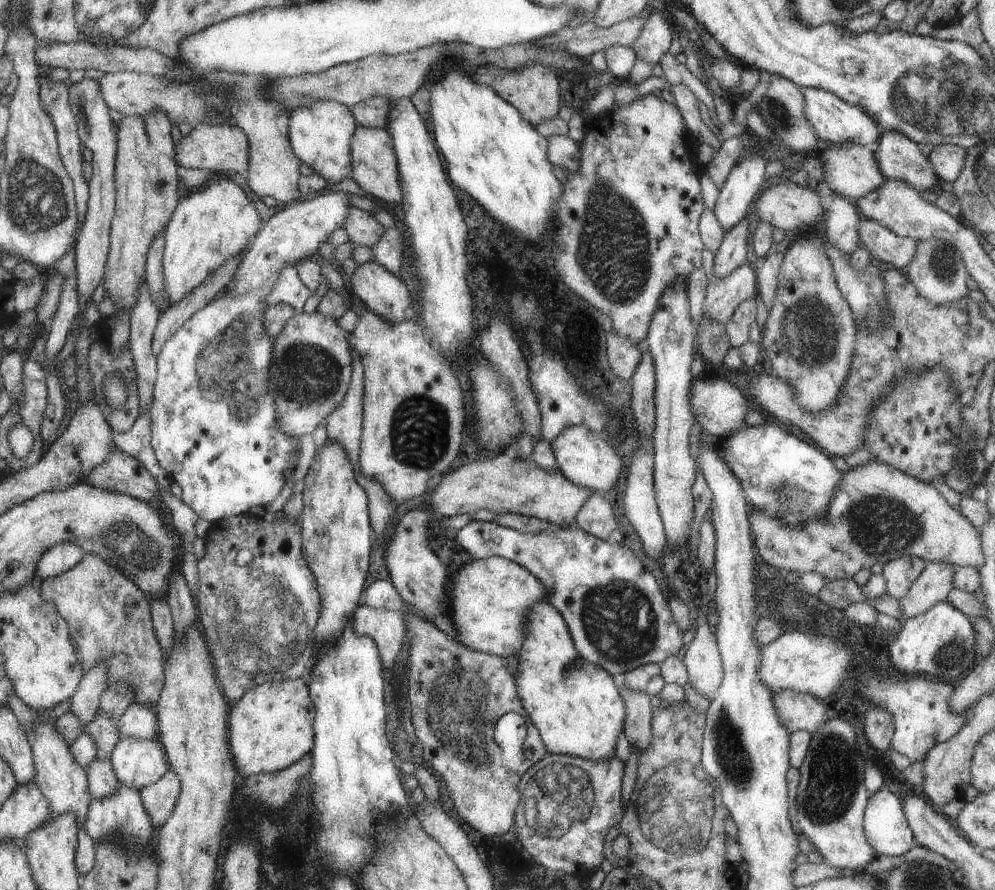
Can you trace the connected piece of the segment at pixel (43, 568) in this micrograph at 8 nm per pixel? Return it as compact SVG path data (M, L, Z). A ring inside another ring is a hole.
M62 543L49 550L38 565L38 576L45 581L47 578L57 577L86 558L85 552L74 543Z

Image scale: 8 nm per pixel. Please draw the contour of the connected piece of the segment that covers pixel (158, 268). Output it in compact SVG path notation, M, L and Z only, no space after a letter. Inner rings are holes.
M163 231L151 242L146 253L144 271L144 286L147 288L149 297L160 314L165 311L170 303L164 293L165 282L162 274L162 251L164 248Z

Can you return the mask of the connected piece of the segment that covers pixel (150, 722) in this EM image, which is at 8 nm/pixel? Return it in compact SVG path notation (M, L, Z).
M131 703L119 721L122 739L155 739L156 714L155 709L143 707L141 704Z

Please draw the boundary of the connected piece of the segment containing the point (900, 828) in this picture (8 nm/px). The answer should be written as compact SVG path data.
M883 786L867 802L863 819L864 838L877 856L899 856L913 845L914 837L903 818L901 802Z

